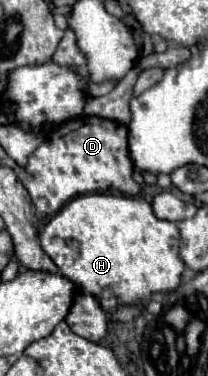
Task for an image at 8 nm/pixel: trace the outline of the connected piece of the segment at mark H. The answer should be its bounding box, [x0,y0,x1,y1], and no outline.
[40,194,184,310]

